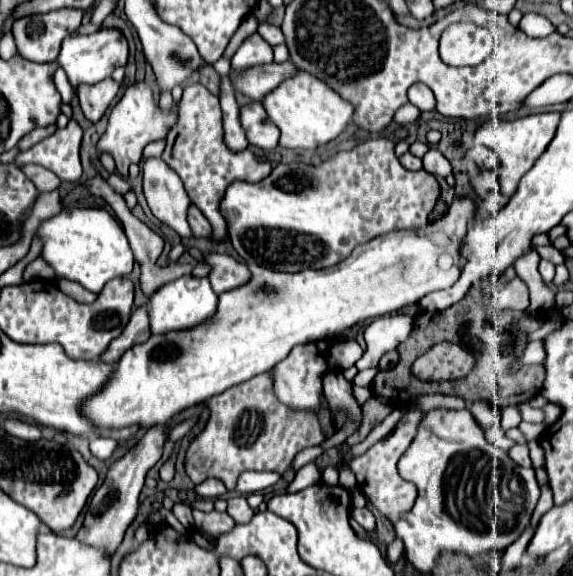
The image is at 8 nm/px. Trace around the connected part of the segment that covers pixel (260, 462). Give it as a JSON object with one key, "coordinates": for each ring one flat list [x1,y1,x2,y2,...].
{"coordinates":[[273,371,257,375,245,383,239,383,227,389,225,393,211,397,207,401,207,407,211,409,211,417,205,429,201,431,201,435,195,437,195,441,189,445,189,451,185,455,185,471,195,485,213,477,213,479,223,481,227,491,235,491,237,479,243,471,275,471,283,475,301,449,321,445,327,439,315,411,301,411,301,409,287,407,275,397]]}

